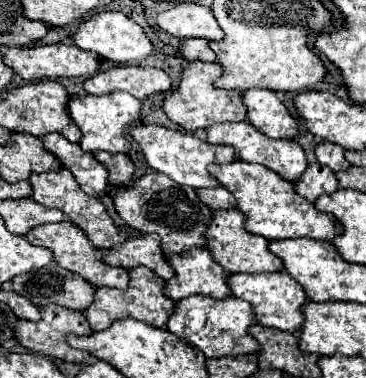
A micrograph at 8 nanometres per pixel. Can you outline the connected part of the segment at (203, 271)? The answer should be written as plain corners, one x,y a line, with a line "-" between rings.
190,248
188,252
180,252
176,256
168,256
170,266
174,268
174,278
166,280
166,296
174,302
192,296
192,294
202,294
202,292
228,292
226,296
230,296
230,288
226,284
228,280
228,272
218,266
210,252
206,248

